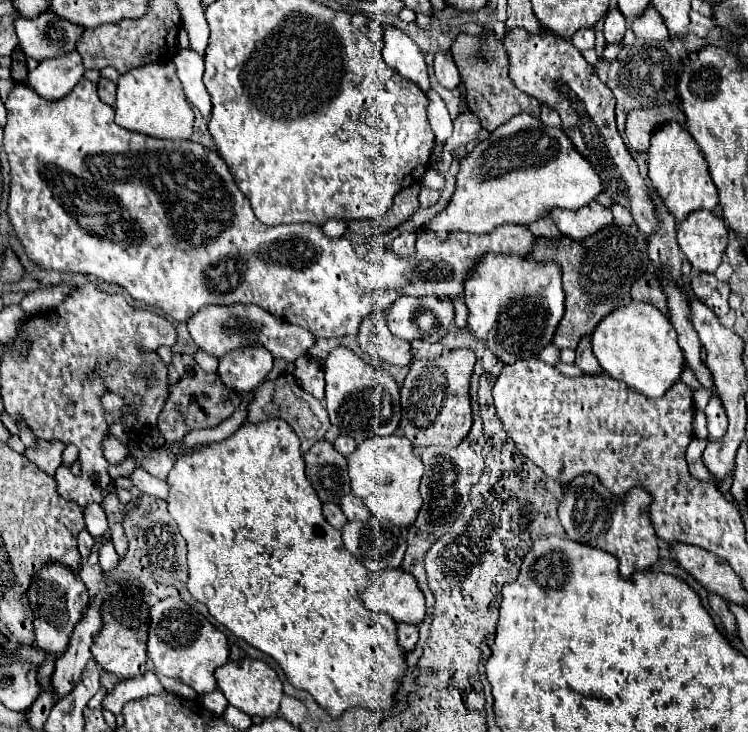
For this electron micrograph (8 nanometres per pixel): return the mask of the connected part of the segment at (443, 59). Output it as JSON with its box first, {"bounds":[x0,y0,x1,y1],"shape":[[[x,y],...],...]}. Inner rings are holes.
{"bounds":[435,52,461,88],"shape":[[[439,52],[435,56],[435,76],[437,76],[439,84],[445,88],[457,88],[461,84],[459,70],[449,52]]]}

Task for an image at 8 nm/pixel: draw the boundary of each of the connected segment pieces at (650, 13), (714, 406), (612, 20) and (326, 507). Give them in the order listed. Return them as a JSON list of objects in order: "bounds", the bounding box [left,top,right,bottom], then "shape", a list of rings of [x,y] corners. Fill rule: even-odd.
[{"bounds":[631,8,669,40],"shape":[[[647,8],[639,18],[635,18],[631,30],[635,32],[637,38],[645,38],[645,40],[665,40],[669,36],[663,18],[653,8]]]},{"bounds":[705,396,727,442],"shape":[[[713,396],[705,408],[707,414],[707,430],[709,430],[709,442],[717,442],[727,432],[727,416],[721,406],[719,396]]]},{"bounds":[603,10,627,44],"shape":[[[611,10],[605,18],[605,30],[603,30],[605,42],[607,44],[621,44],[625,32],[627,32],[627,24],[625,24],[623,14],[619,14],[619,10]]]},{"bounds":[323,504,347,530],"shape":[[[323,504],[323,514],[325,514],[327,522],[337,530],[341,530],[347,524],[347,518],[337,504]]]}]

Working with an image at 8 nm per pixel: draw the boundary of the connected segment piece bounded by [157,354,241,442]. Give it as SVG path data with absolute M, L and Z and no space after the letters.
M173 354L171 364L167 366L167 378L169 396L157 418L157 428L167 442L177 442L195 428L215 428L241 406L241 396L235 394L235 390L223 386L217 374L203 372L197 362L187 354Z

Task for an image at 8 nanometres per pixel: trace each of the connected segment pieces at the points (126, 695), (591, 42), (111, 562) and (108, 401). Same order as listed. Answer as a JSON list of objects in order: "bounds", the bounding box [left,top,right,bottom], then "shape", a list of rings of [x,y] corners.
[{"bounds":[103,670,165,716],"shape":[[[147,670],[143,676],[139,678],[131,678],[131,680],[123,680],[119,682],[111,694],[105,696],[103,700],[103,708],[111,710],[115,716],[121,714],[123,706],[131,700],[137,700],[141,696],[149,696],[149,694],[163,694],[165,688],[161,686],[161,682],[157,680],[157,676],[153,674],[153,670]]]},{"bounds":[571,28,595,50],"shape":[[[581,28],[571,36],[571,42],[577,50],[589,50],[595,46],[595,30],[593,28]]]},{"bounds":[99,538,117,570],"shape":[[[99,538],[99,542],[101,542],[101,546],[99,546],[99,566],[103,568],[103,570],[111,570],[111,568],[115,568],[115,564],[117,564],[117,552],[115,552],[115,548],[113,548],[113,542],[109,540],[109,538]]]},{"bounds":[103,392,123,411],"shape":[[[109,392],[109,396],[103,398],[103,407],[106,411],[120,411],[123,406],[123,399],[120,395]]]}]

